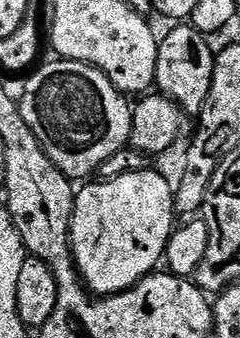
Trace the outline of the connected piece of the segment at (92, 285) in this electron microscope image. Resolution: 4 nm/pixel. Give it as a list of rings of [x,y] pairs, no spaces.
[[[153,171],[128,172],[110,180],[98,179],[97,184],[86,183],[86,188],[76,193],[69,238],[81,279],[98,298],[134,288],[144,276],[150,275],[162,263],[165,247],[175,227],[175,188],[171,180],[169,184],[167,177]]]

